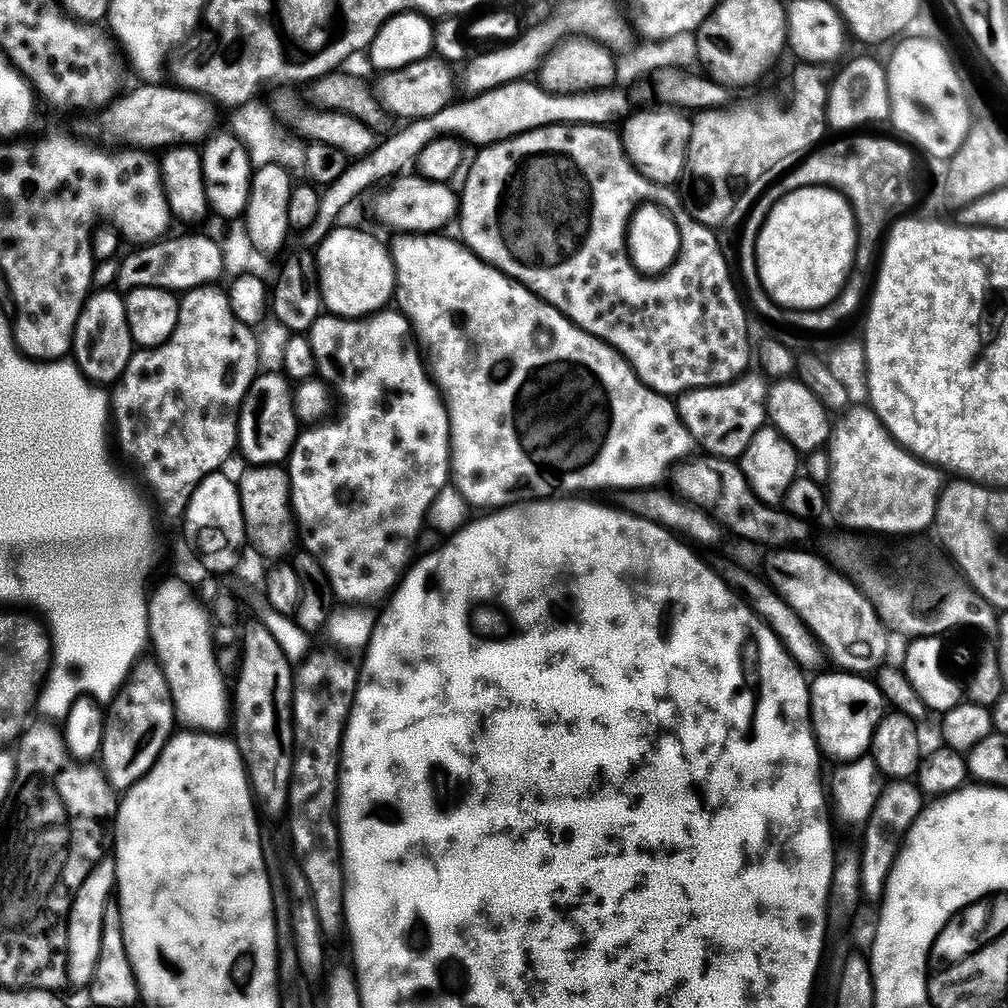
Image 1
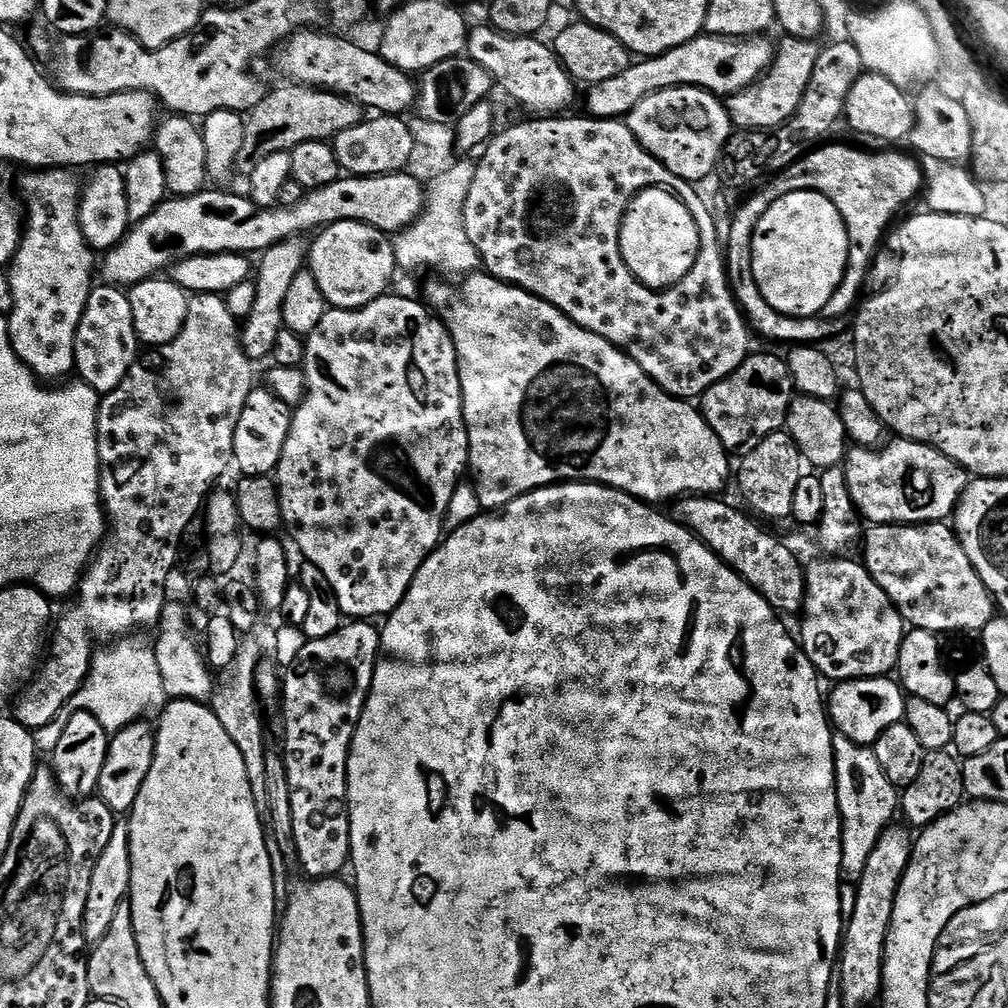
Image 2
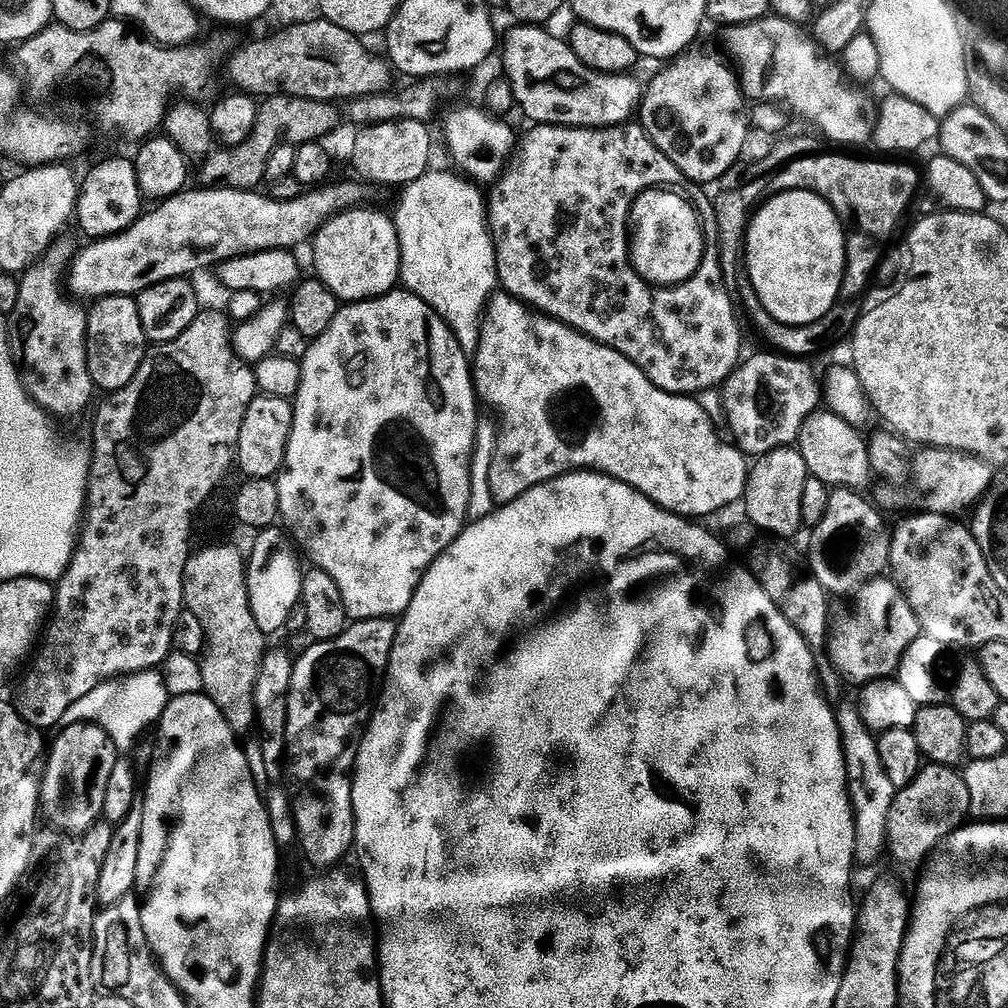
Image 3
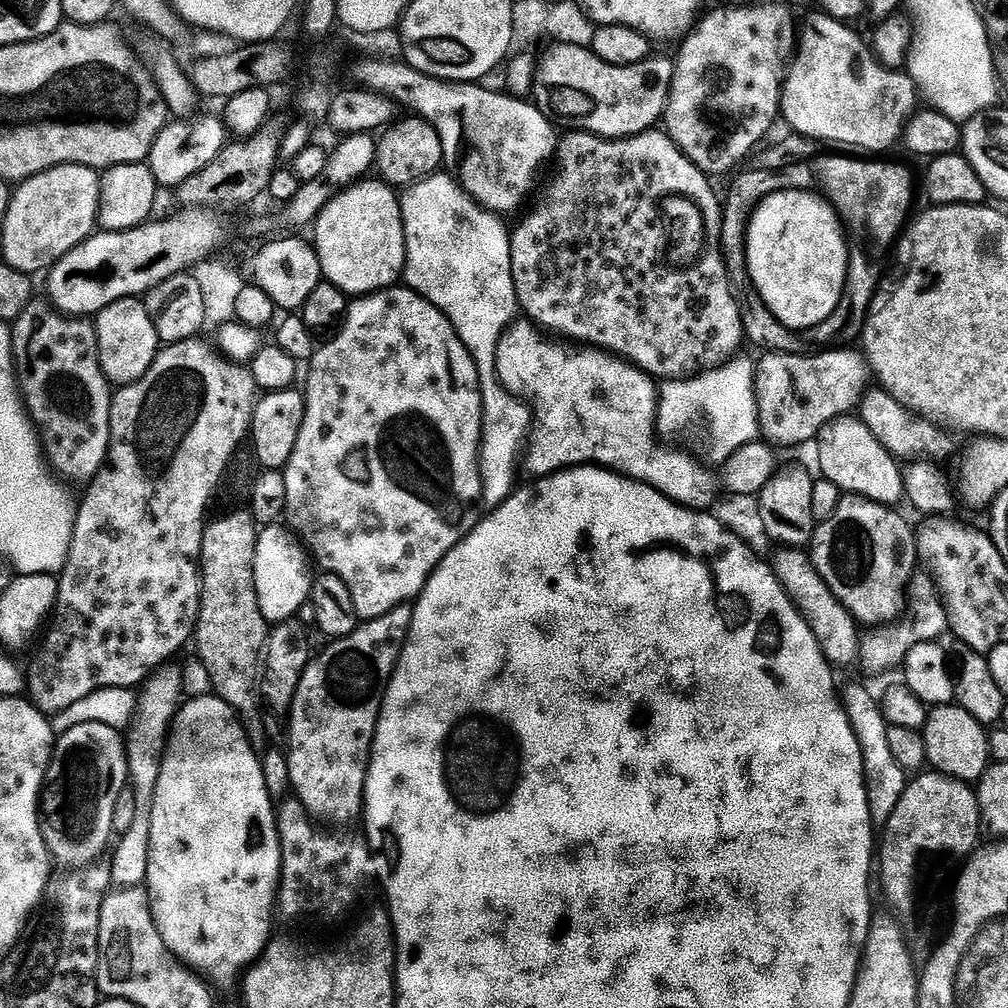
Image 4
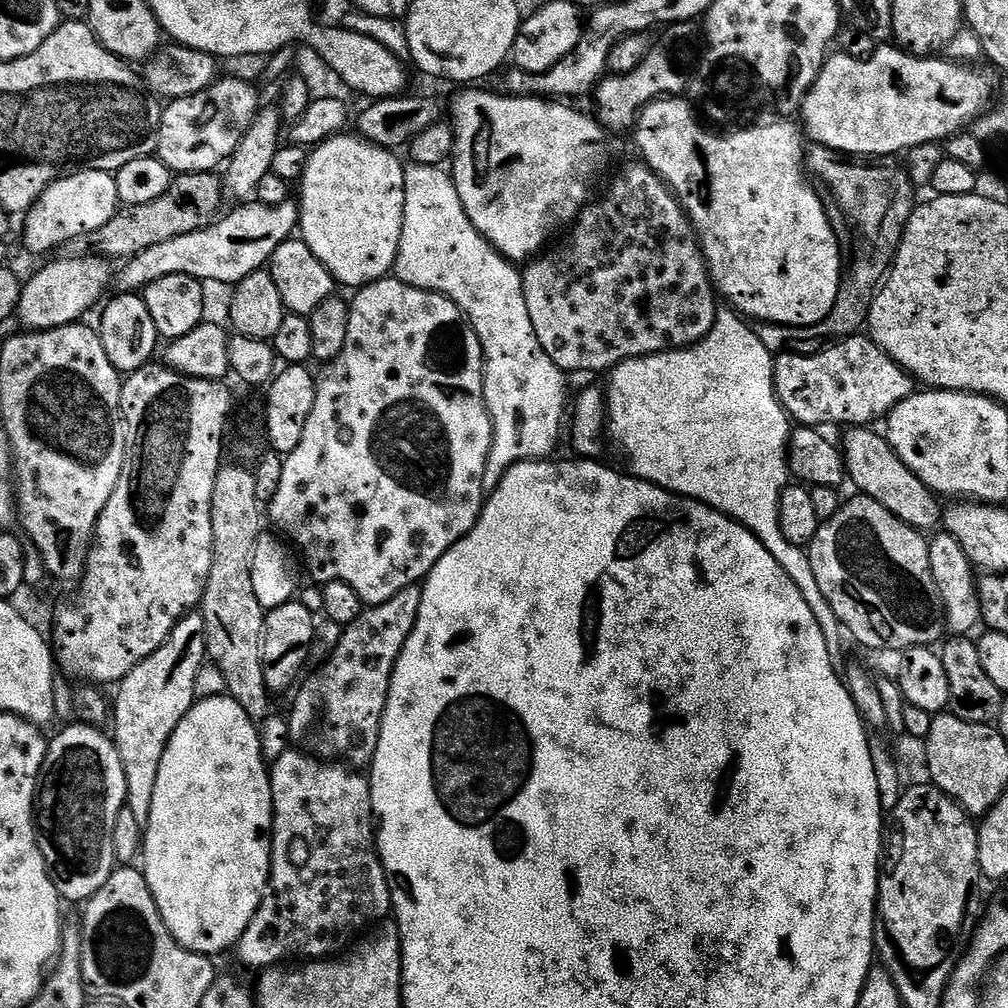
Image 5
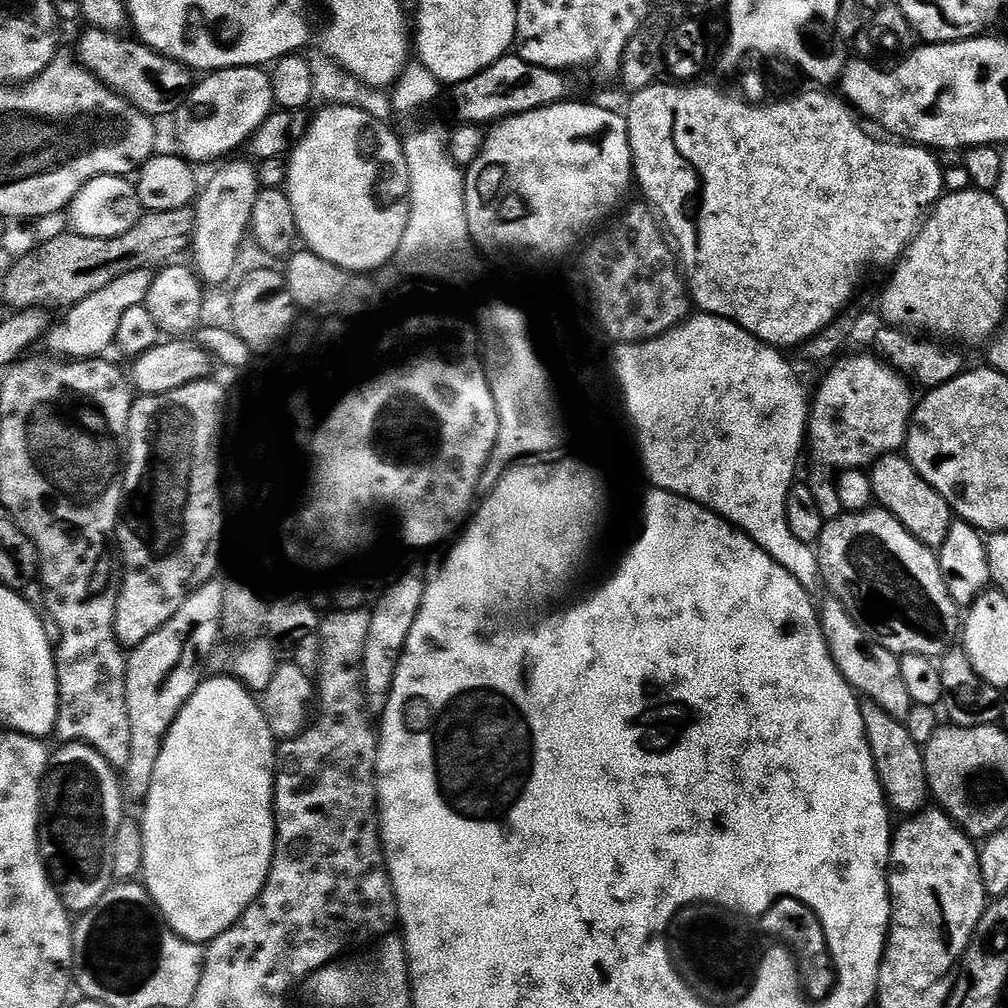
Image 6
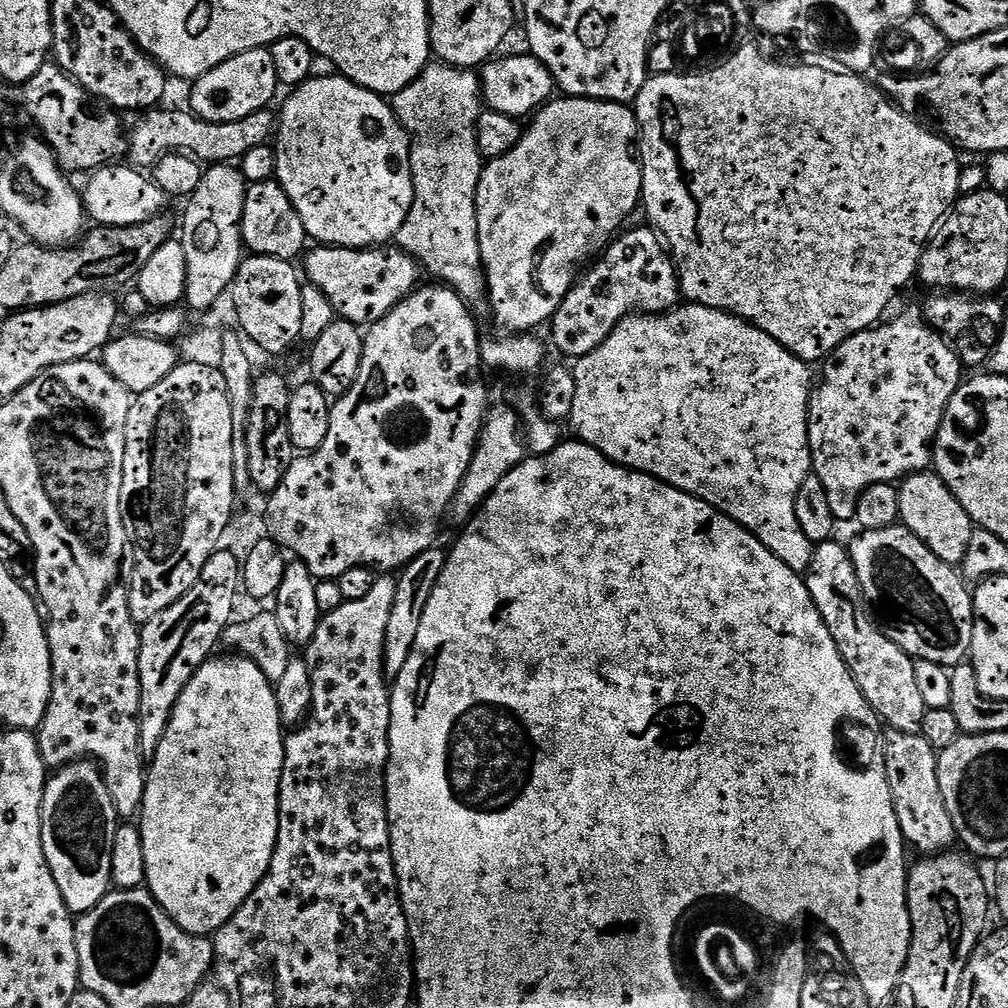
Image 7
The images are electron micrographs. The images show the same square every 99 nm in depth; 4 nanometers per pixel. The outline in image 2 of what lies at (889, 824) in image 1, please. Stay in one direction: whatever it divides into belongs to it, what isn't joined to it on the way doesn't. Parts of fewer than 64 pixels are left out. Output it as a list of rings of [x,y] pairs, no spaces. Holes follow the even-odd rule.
[[[903,823],[890,824],[881,835],[864,873],[855,885],[856,905],[851,905],[850,919],[846,924],[846,935],[842,941],[842,959],[838,964],[839,975],[844,975],[848,987],[846,996],[849,1001],[864,1004],[871,996],[879,997],[884,987],[884,947],[888,932],[892,929],[892,915],[896,906],[896,895],[904,878],[904,871],[912,859],[914,836],[911,829]]]

